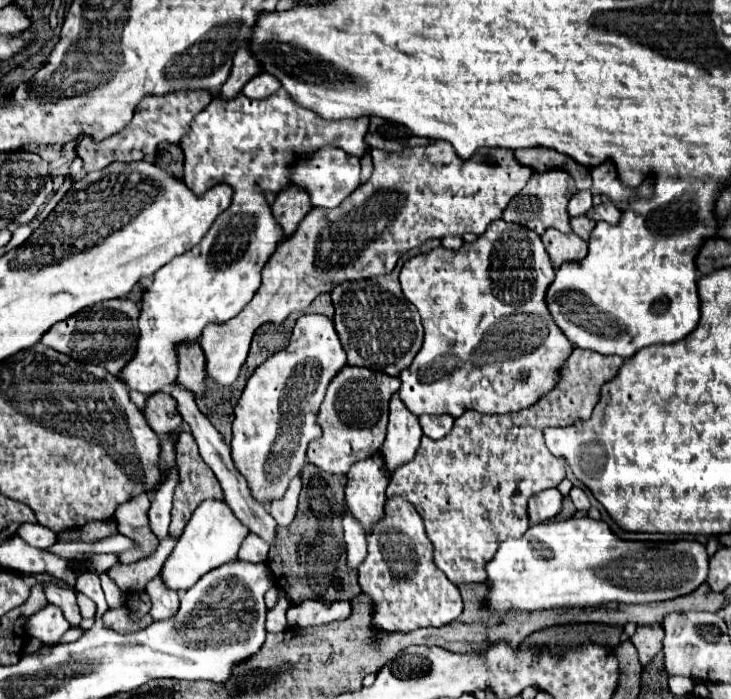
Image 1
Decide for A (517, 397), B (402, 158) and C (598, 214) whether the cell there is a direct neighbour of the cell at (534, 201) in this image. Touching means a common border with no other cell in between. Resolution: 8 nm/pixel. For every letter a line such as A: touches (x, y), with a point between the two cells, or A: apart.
A: touches (522, 225)
B: touches (517, 195)
C: apart

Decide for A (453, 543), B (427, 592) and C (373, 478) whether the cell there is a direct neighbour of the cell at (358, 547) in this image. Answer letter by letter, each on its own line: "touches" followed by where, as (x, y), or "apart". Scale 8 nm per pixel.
A: apart
B: touches (366, 550)
C: touches (355, 518)

